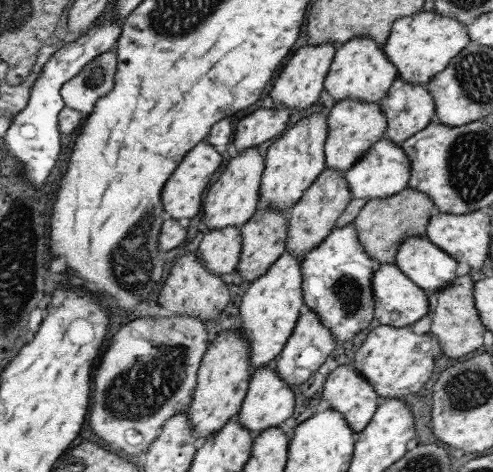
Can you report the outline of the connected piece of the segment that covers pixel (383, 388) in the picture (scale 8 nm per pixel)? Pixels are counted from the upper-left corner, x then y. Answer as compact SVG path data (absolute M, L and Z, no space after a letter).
M380 324L369 331L361 346L354 352L351 365L370 383L379 400L387 398L400 399L407 394L411 394L419 390L431 376L435 366L433 362L434 354L432 353L435 346L431 345L431 337L429 337L428 333L417 335L411 331L411 328L411 324L401 327Z

